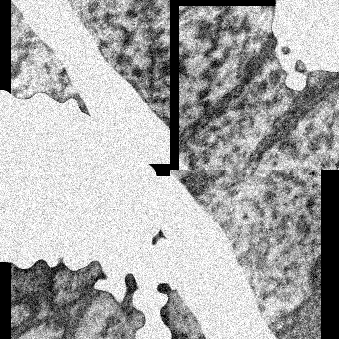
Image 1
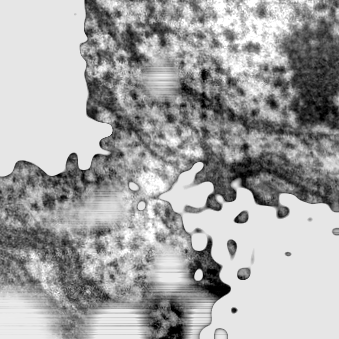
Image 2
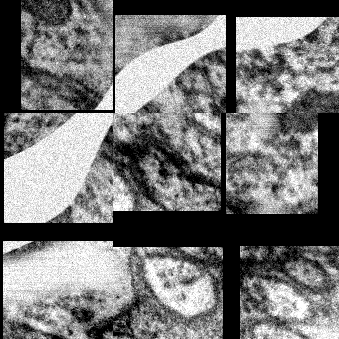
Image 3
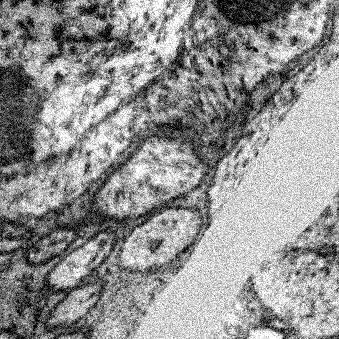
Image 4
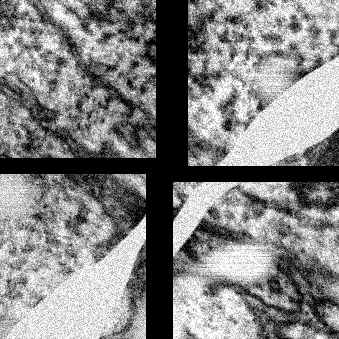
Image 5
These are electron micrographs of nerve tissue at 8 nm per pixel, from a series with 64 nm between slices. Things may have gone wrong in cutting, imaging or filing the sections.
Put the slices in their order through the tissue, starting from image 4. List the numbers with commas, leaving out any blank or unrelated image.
4, 3, 5, 1, 2

